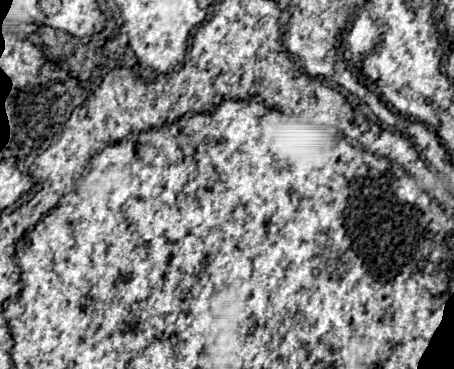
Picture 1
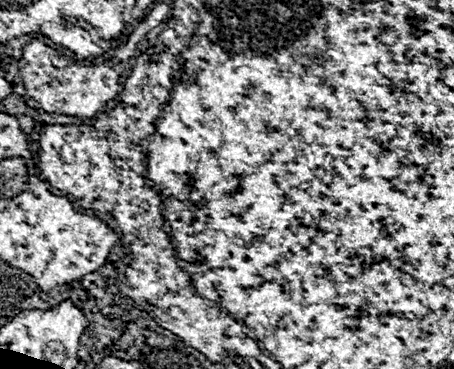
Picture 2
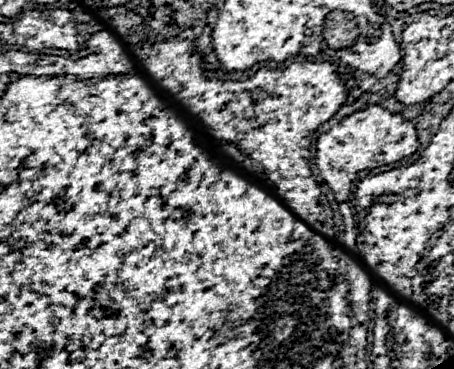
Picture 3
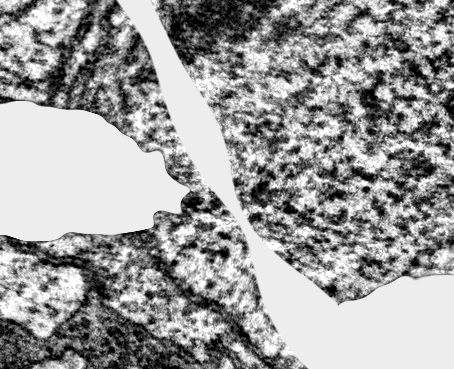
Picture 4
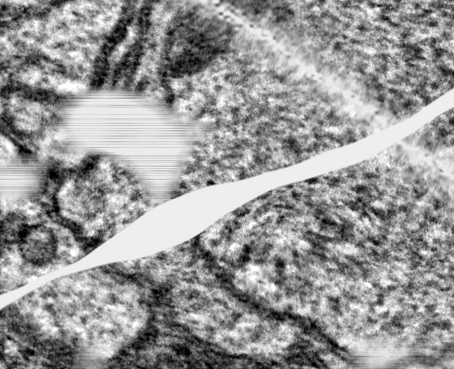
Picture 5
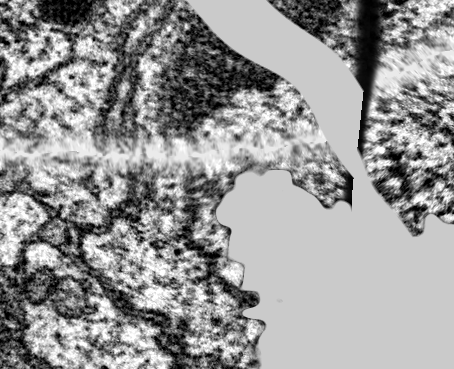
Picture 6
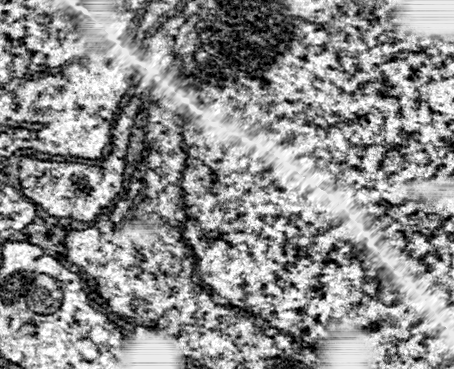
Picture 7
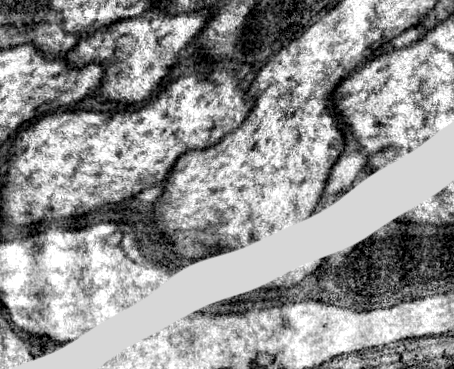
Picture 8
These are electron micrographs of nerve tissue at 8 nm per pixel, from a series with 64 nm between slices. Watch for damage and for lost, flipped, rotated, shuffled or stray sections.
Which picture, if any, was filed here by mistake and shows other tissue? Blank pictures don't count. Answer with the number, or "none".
8

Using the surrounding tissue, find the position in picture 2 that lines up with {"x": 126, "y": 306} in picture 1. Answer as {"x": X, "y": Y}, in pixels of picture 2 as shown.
{"x": 355, "y": 269}

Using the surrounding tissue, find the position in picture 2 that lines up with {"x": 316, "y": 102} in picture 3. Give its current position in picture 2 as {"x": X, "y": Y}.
{"x": 67, "y": 148}

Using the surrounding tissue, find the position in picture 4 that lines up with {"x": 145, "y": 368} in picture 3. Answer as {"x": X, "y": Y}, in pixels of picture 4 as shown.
{"x": 375, "y": 36}

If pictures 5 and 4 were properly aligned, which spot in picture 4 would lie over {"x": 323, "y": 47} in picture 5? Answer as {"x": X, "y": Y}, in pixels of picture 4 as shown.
{"x": 324, "y": 63}

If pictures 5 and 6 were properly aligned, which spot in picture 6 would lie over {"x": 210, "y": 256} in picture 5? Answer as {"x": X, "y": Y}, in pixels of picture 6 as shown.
{"x": 228, "y": 281}

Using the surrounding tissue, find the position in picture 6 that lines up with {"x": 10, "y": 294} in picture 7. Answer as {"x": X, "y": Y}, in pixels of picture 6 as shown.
{"x": 35, "y": 299}

